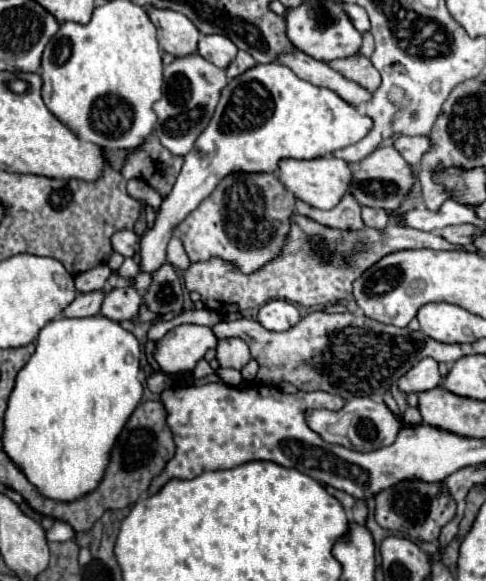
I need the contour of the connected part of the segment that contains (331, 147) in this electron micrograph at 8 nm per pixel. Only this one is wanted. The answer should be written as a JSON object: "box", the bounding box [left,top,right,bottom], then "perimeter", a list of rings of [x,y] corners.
{"box":[140,65,372,273],"perimeter":[[[256,65],[248,73],[234,77],[224,87],[212,121],[198,137],[194,149],[184,157],[184,167],[172,193],[162,201],[156,225],[142,235],[140,271],[154,273],[166,263],[166,245],[174,229],[216,189],[220,177],[236,171],[276,171],[278,161],[284,157],[322,157],[360,141],[370,129],[372,119],[362,115],[358,107],[346,103],[332,89],[302,81],[284,65]]]}

